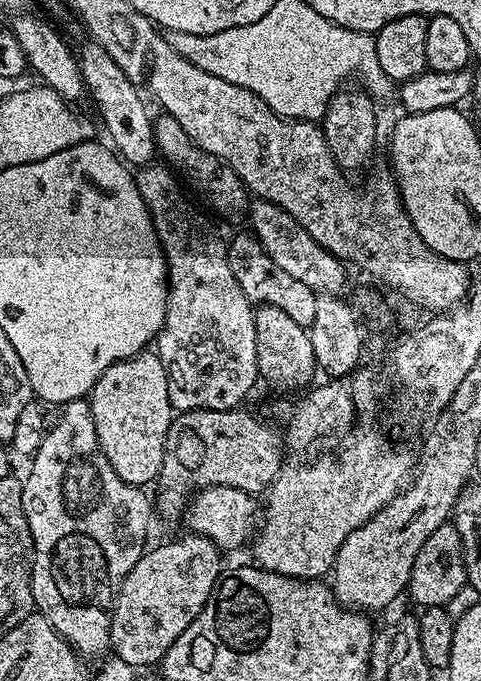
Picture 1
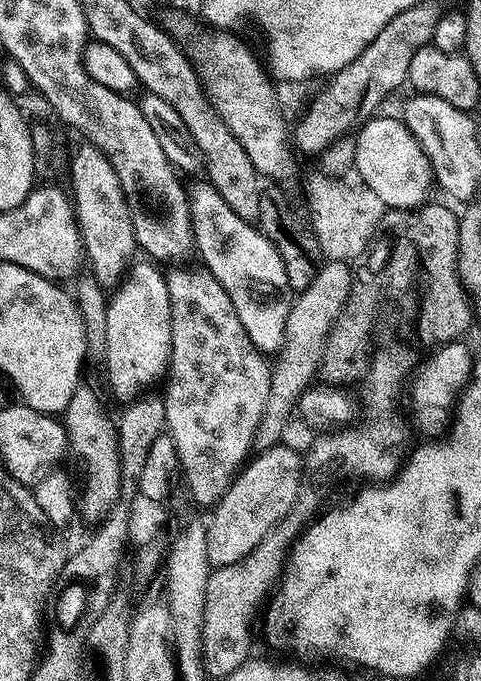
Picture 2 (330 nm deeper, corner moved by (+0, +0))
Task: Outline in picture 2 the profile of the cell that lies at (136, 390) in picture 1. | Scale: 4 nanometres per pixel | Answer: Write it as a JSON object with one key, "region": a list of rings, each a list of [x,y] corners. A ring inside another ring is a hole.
{"region":[[[133,263],[128,275],[115,291],[116,296],[111,297],[106,314],[106,346],[102,360],[108,363],[108,384],[116,392],[147,393],[144,392],[147,388],[165,379],[172,357],[172,303],[165,273],[160,273],[155,263],[140,263]]]}

